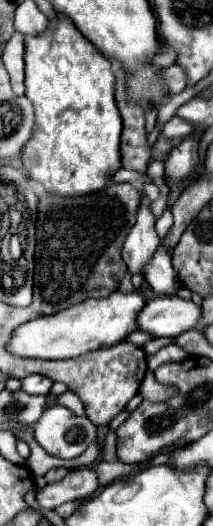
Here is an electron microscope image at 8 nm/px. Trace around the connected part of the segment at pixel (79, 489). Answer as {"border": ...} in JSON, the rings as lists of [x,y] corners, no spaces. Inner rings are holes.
{"border":[[[75,468],[63,480],[47,484],[43,490],[39,490],[39,506],[43,510],[53,510],[63,502],[93,496],[97,488],[99,488],[99,482],[93,470]]]}

